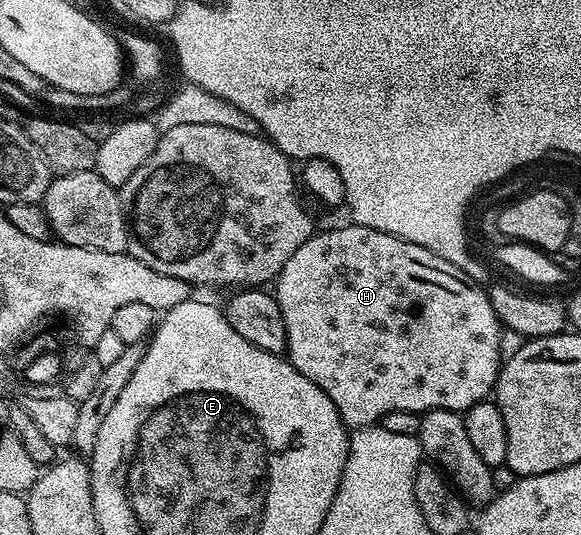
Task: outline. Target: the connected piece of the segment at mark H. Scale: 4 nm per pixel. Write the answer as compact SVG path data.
M346 223L340 229L317 231L281 267L279 276L273 282L273 292L277 303L281 307L281 319L285 323L287 336L286 360L292 367L301 371L305 379L313 379L329 399L333 399L333 407L341 415L344 425L348 427L362 427L382 422L383 416L389 411L409 411L424 414L431 409L449 409L465 411L479 401L488 400L495 388L495 381L499 378L501 362L498 357L498 337L501 330L499 316L493 311L488 290L482 284L476 283L465 276L459 268L421 247L417 243L409 243L405 239L393 236L392 233L377 231L373 227Z

